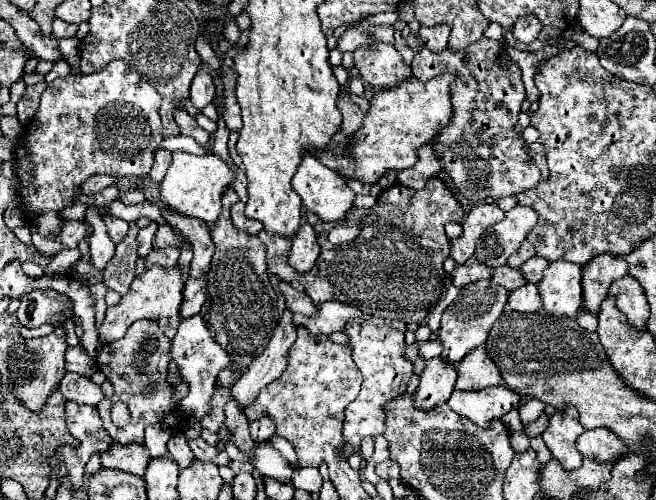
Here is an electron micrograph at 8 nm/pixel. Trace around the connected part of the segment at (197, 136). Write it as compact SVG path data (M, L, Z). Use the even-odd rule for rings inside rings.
M175 109L175 123L179 125L181 135L189 135L189 137L193 137L199 145L207 145L209 137L203 137L203 133L207 133L207 131L203 131L201 127L197 127L195 119L193 119L185 109Z

